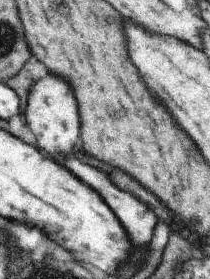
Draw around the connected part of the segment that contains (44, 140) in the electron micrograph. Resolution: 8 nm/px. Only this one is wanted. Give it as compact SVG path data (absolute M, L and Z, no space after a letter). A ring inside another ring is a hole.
M46 74L31 87L28 107L22 115L36 137L38 148L59 162L61 156L69 154L81 138L81 114L75 92L67 80L57 74Z

